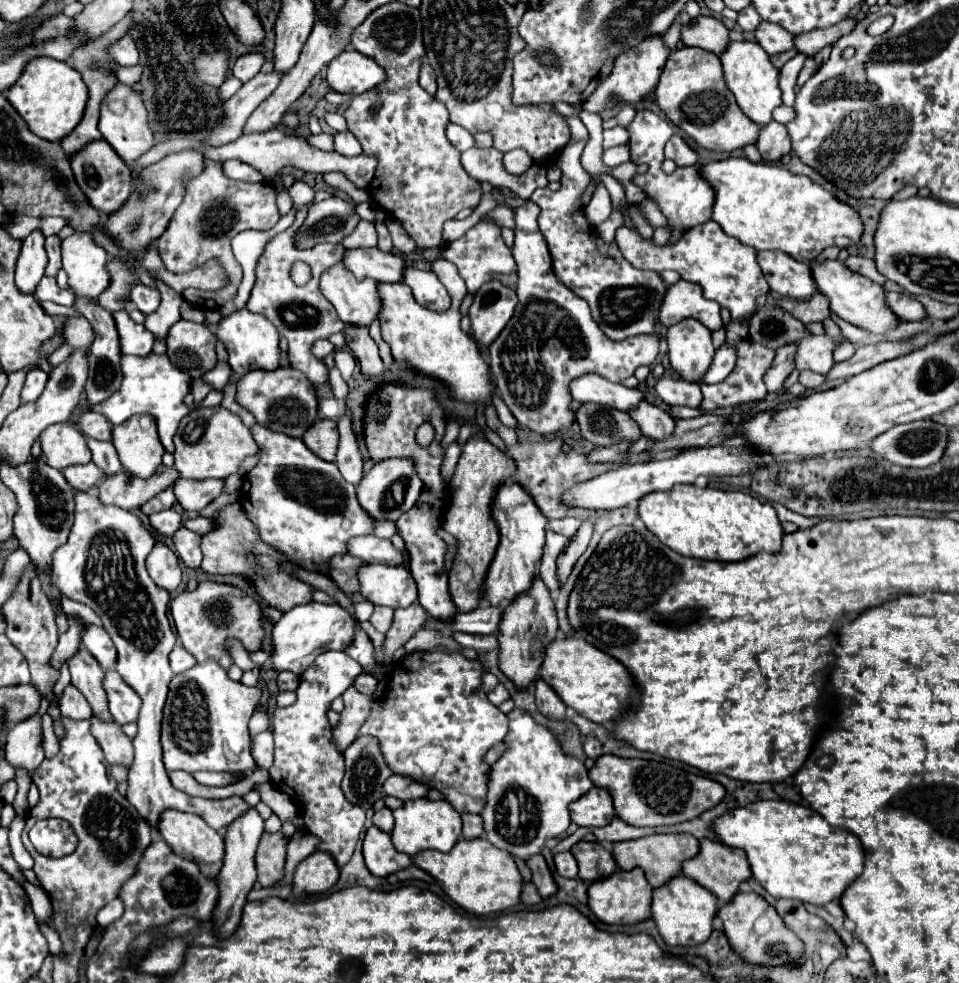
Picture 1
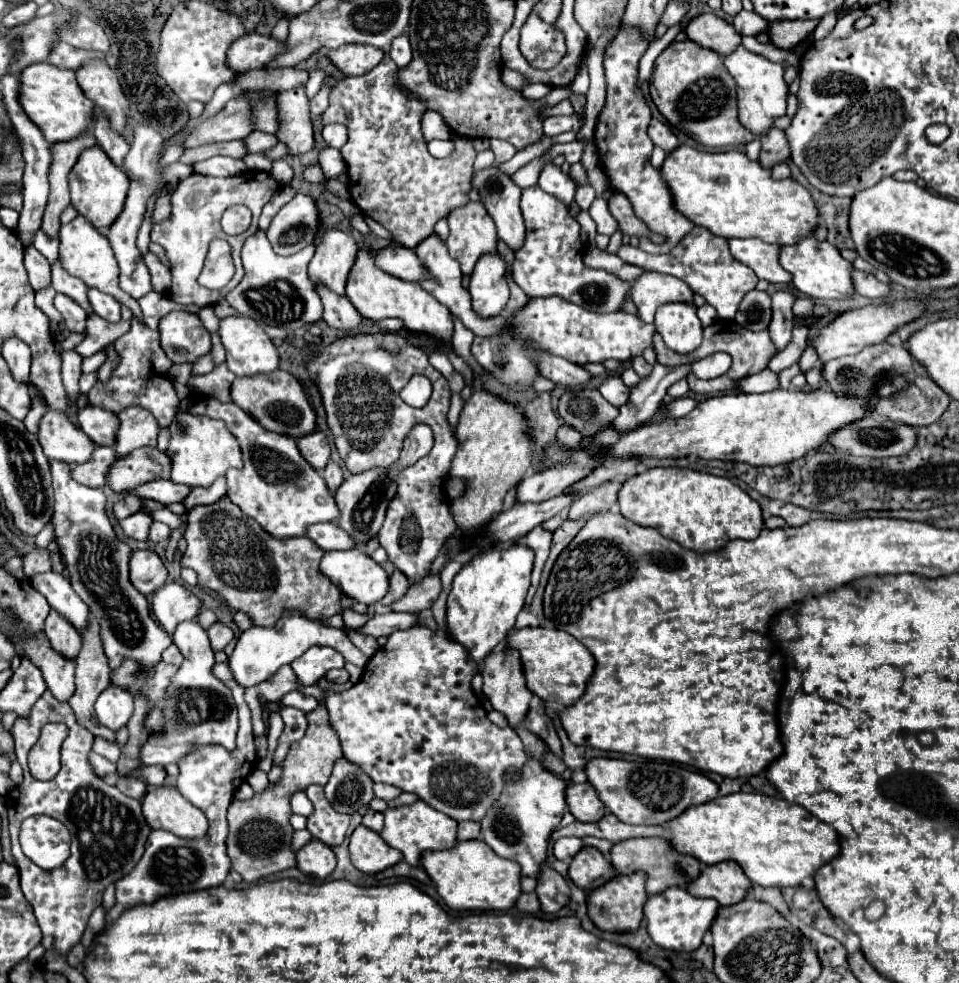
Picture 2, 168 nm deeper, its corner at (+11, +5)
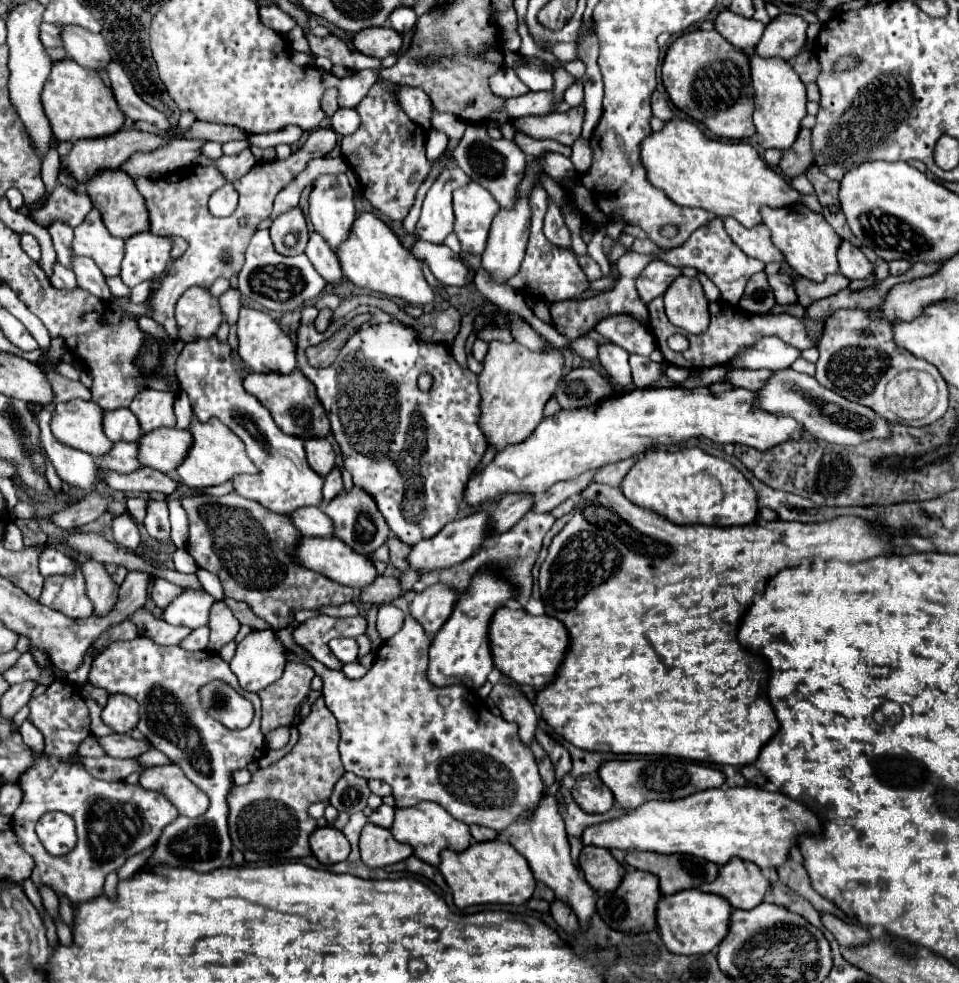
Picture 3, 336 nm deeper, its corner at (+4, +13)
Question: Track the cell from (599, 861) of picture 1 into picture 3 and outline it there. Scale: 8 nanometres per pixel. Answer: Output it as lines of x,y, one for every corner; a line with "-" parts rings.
584,847
580,853
580,869
588,885
596,891
612,891
624,877
624,867
604,847

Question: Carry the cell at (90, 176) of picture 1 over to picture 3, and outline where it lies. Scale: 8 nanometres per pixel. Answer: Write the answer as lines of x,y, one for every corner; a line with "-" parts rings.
106,169
104,173
96,173
96,177
88,181
86,193
94,201
94,207
100,211
102,221
112,235
128,239
134,233
150,229
144,197
140,197
140,191
136,189
134,179
128,177
128,173
124,173
122,169

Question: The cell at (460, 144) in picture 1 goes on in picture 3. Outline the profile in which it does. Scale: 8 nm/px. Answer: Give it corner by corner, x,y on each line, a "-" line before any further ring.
400,87
398,89
398,103
400,107
408,113
408,117
412,121
416,121
418,125
422,125
424,129
430,129
432,123
432,101
428,101
428,97
424,95
424,91
420,89
412,89
412,87

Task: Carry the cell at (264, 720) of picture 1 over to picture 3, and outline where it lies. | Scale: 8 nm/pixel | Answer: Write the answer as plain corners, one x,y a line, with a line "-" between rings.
288,661
284,675
262,689
262,733
268,733
282,725
292,725
296,719
296,705
300,705
310,693
310,681
314,671
302,661

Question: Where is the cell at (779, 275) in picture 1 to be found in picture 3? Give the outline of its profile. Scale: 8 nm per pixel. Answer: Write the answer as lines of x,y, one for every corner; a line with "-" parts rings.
728,217
724,219
724,227
728,231
728,235
732,237
732,241
748,255
754,259
760,259
764,263
772,263
784,261
784,255
780,253
780,249
774,247
772,243
772,235
768,233
766,225
758,225
752,229
746,229
744,225
740,225
736,219

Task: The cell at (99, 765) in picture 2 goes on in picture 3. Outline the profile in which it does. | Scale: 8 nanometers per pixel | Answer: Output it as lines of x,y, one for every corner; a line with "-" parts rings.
90,735
90,737
86,737
84,741
82,741
82,745
80,745
80,755
82,757
104,757
106,755
106,751
102,749
102,745
98,743
98,737
96,735

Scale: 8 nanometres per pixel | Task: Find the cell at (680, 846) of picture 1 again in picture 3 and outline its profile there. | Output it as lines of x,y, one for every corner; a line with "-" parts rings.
628,851
626,863
634,869
658,875
662,895
672,895
682,889
702,887
718,875
718,865
694,855
660,855
648,851

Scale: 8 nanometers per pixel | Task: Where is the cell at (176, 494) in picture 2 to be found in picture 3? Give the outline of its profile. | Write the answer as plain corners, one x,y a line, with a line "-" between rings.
140,467
128,475
120,475
120,473
110,473
110,471
98,471
98,475
114,489
114,491
124,491
130,495
144,495
144,493
164,493
164,495
172,495
178,487
180,481
164,475
156,469
150,467

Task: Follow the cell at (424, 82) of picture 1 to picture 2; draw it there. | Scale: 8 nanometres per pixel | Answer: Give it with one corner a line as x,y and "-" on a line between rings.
399,35
399,37
395,37
395,39
391,41
389,57
391,57
399,67
411,61
411,47
409,47
407,35

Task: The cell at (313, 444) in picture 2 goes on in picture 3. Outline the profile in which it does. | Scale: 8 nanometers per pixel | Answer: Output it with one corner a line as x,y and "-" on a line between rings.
326,437
308,439
304,443
304,447
306,447
308,463
316,473
320,473
324,477
334,469
334,457
336,455
334,455
334,449
332,449
332,445
330,445
330,441

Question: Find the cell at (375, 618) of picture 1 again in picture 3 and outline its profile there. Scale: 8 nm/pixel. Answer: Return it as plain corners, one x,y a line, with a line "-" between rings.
350,601
350,603
344,603
344,605
340,605
340,607
320,609
320,613
330,615
330,617
354,617
354,615
358,615
358,607
356,607
354,601

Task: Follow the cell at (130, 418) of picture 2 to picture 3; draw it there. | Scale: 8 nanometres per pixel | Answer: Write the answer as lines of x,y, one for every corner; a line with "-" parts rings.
144,389
130,403
130,411
138,417
142,433
148,433
158,427
176,425
172,403
174,403
174,393
160,393
160,391

